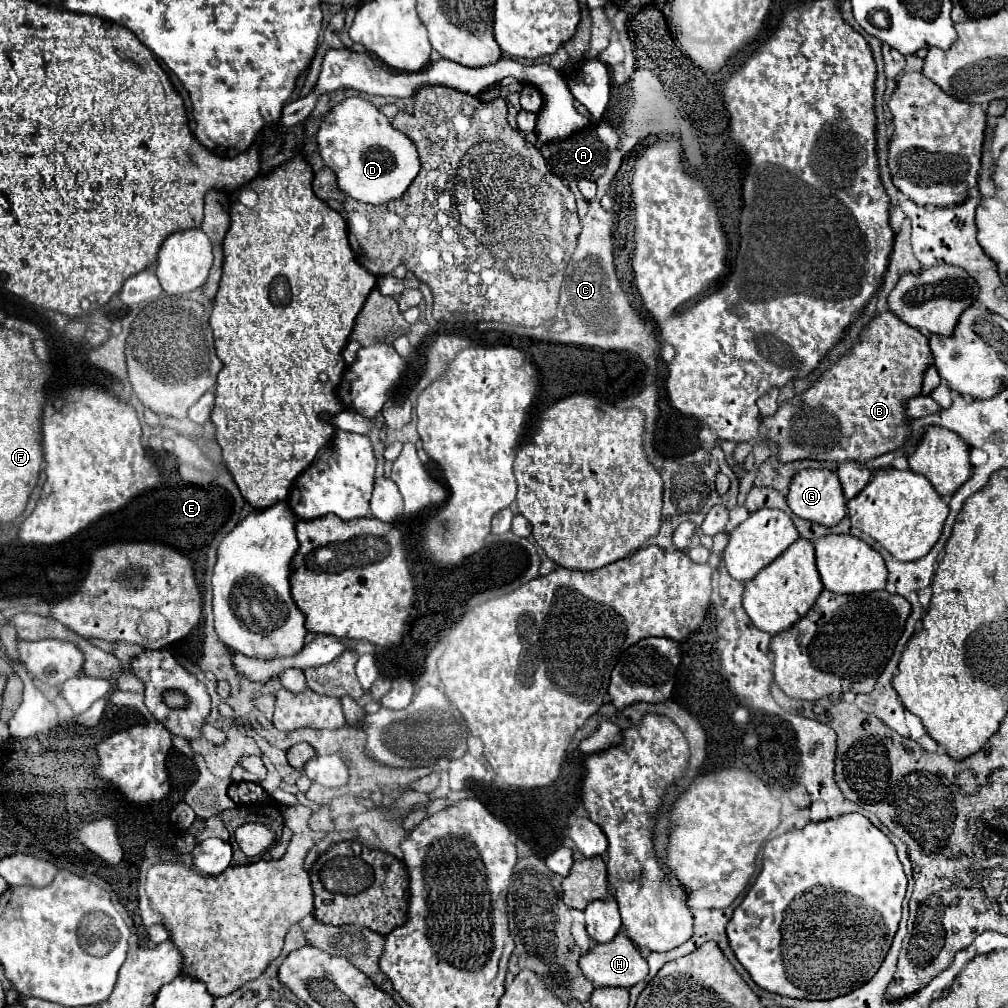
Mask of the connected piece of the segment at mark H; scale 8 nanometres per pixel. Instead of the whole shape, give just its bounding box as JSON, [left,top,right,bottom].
[579,934,649,988]

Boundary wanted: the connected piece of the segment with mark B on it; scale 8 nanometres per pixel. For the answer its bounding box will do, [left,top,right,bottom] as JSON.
[761,312,931,462]

